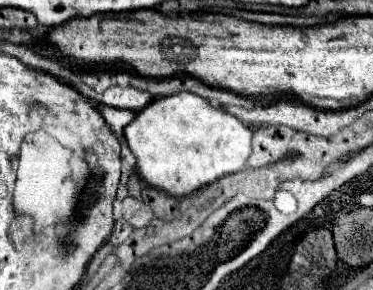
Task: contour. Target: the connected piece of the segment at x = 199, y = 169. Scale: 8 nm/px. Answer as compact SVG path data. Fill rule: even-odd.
M186 91L152 101L126 125L124 139L136 157L138 175L172 197L186 197L228 173L242 171L252 151L250 127Z

